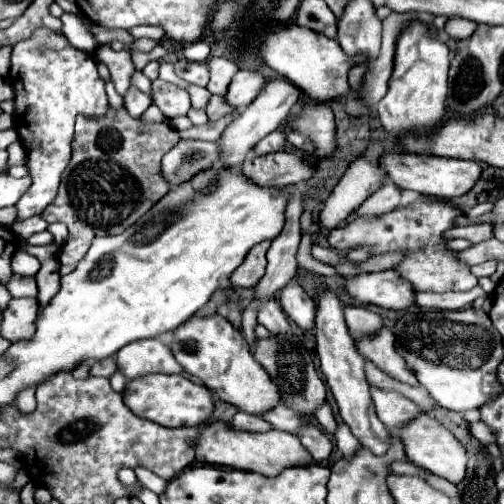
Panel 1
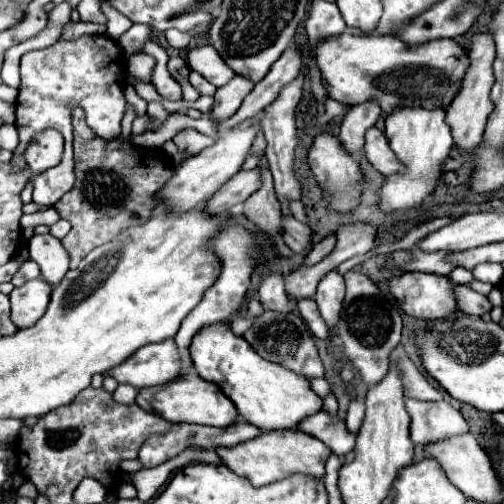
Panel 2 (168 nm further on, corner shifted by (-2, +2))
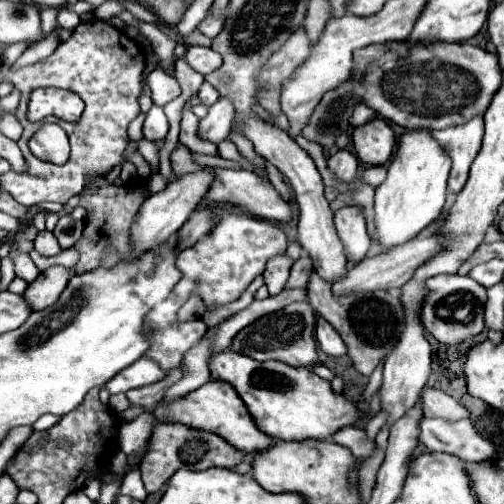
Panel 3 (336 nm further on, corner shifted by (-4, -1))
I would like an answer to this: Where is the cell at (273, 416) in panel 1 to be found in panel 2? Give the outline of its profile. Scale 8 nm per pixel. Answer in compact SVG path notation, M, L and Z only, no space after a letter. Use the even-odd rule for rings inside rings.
M318 412L314 416L304 418L298 428L322 440L340 458L346 456L356 444L356 434L346 430L344 420L340 420L338 416L330 416L328 412Z

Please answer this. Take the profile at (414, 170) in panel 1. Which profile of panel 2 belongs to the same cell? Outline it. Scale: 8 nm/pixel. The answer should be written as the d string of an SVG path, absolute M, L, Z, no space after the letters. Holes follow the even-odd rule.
M376 126L368 128L364 152L366 152L366 158L370 160L370 164L378 172L382 172L384 176L394 174L396 170L400 170L400 160L396 158L396 154L392 154L392 148L388 146L388 139L384 132Z

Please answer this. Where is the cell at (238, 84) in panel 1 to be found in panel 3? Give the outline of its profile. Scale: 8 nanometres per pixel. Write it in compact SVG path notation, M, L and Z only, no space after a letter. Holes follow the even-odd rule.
M220 97L210 109L208 115L200 121L200 137L212 141L212 143L220 143L228 137L232 121L234 121L234 105L230 99Z

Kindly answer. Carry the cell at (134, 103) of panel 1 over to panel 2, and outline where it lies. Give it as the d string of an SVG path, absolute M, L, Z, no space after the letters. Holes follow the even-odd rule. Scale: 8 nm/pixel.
M133 24L119 39L118 44L127 57L142 52L142 46L150 38L151 28L144 24Z

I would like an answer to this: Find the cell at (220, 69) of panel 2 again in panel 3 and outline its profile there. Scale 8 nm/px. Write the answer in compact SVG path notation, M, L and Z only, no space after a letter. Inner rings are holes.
M198 45L186 51L186 61L192 69L196 69L202 75L210 75L222 65L222 57L216 51L212 51L210 47L198 47Z

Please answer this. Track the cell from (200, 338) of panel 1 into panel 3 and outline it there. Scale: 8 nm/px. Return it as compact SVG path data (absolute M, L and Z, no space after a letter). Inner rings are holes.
M232 349L212 353L208 359L208 369L214 379L222 379L236 389L256 427L272 439L328 439L340 427L354 425L360 417L358 409L350 401L346 401L342 395L336 395L328 381L320 379L308 369L294 369L280 361L258 363Z

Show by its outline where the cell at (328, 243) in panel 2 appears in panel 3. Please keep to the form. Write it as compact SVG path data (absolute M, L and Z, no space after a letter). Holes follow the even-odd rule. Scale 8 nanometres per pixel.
M304 253L290 269L290 279L286 283L286 287L304 287L308 283L308 277L312 275L314 271L314 265L312 265L312 259Z

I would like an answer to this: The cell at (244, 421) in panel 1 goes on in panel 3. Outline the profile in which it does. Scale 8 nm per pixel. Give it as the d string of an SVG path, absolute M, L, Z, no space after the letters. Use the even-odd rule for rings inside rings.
M158 423L152 429L148 445L150 447L146 449L146 455L140 461L142 481L148 493L156 493L178 469L204 471L210 467L234 467L246 457L244 451L234 449L230 443L222 441L222 437L218 437L216 433L202 431L202 429L200 431L190 429L182 423Z

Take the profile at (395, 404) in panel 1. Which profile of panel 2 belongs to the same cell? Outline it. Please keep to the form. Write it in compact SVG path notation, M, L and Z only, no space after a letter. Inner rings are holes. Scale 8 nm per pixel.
M406 398L406 410L412 418L410 438L414 444L426 446L452 436L468 432L468 422L460 410L454 410L448 402L420 402Z

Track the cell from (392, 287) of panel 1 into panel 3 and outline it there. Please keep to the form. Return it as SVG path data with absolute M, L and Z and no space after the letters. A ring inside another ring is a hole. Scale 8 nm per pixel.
M436 275L426 281L426 287L428 287L428 295L424 297L422 303L420 321L432 337L436 337L444 345L452 345L482 333L484 329L482 313L486 303L486 289L482 285L462 275Z

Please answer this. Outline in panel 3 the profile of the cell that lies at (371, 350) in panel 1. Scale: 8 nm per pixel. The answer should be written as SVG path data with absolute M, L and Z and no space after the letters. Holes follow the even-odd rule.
M426 387L422 391L420 405L422 405L424 417L442 417L448 421L458 421L462 417L468 417L466 407L462 407L454 397L434 387Z

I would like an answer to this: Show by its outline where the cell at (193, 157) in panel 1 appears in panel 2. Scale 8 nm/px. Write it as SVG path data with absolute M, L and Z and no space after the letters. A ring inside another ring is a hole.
M186 128L186 130L180 130L176 136L174 136L174 142L180 150L186 150L190 154L198 154L200 150L204 150L206 146L212 146L214 144L214 138L210 136L204 136L192 128Z

